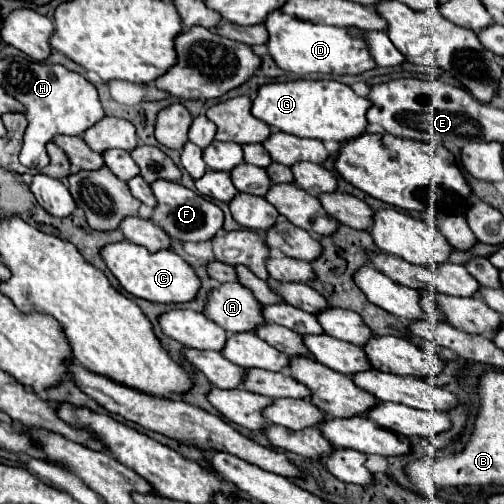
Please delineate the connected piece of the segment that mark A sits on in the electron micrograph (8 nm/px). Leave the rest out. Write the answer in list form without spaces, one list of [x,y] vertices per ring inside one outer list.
[[[223,284],[213,290],[209,294],[205,314],[231,334],[255,332],[267,322],[263,318],[263,306],[241,284]]]

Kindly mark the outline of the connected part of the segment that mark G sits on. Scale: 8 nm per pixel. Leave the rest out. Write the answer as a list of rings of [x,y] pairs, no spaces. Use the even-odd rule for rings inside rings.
[[[295,80],[285,84],[265,84],[253,100],[253,116],[263,120],[275,130],[317,140],[349,142],[365,134],[367,110],[371,100],[357,96],[349,86],[335,80]]]

